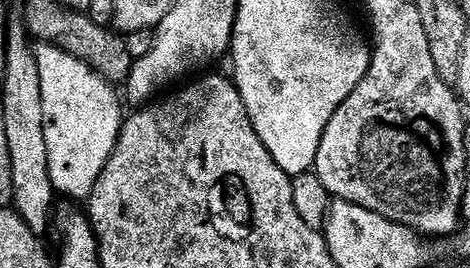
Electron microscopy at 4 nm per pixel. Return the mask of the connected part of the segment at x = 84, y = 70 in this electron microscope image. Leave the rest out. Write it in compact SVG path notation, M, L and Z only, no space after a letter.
M41 45L36 48L36 52L37 52L37 60L39 61L39 77L43 81L43 121L45 122L45 132L47 133L47 161L49 162L49 175L55 181L55 191L58 196L66 195L66 197L69 199L81 199L81 201L88 200L89 194L93 192L93 190L95 189L95 181L99 181L99 173L103 173L103 169L107 165L107 161L111 157L111 153L113 152L113 150L115 149L115 145L117 144L117 138L119 137L119 133L121 132L121 124L123 122L123 114L121 115L122 100L119 98L119 95L118 95L119 100L117 100L117 95L115 92L113 92L116 90L114 90L111 84L109 84L109 82L105 80L105 78L103 78L102 75L92 71L92 69L89 68L89 66L85 64L83 61L79 61L75 57L71 57L67 53L63 53L57 47L46 47L44 45Z

